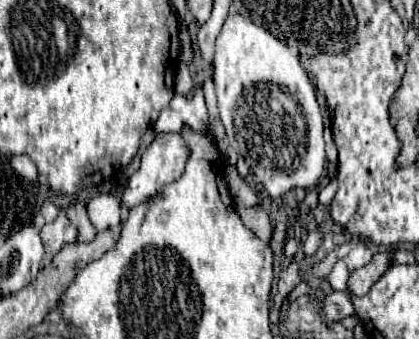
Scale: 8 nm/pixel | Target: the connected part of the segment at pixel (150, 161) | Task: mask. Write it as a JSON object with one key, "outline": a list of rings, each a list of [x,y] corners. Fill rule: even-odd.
{"outline":[[[166,132],[156,134],[154,142],[142,154],[140,168],[130,176],[130,182],[124,188],[124,194],[120,198],[122,206],[124,208],[132,208],[132,206],[136,206],[140,202],[146,202],[152,196],[156,196],[166,184],[170,184],[170,182],[174,182],[174,180],[178,180],[182,176],[186,160],[188,160],[188,148],[186,148],[184,140],[178,134],[170,134],[170,132],[168,134]]]}

